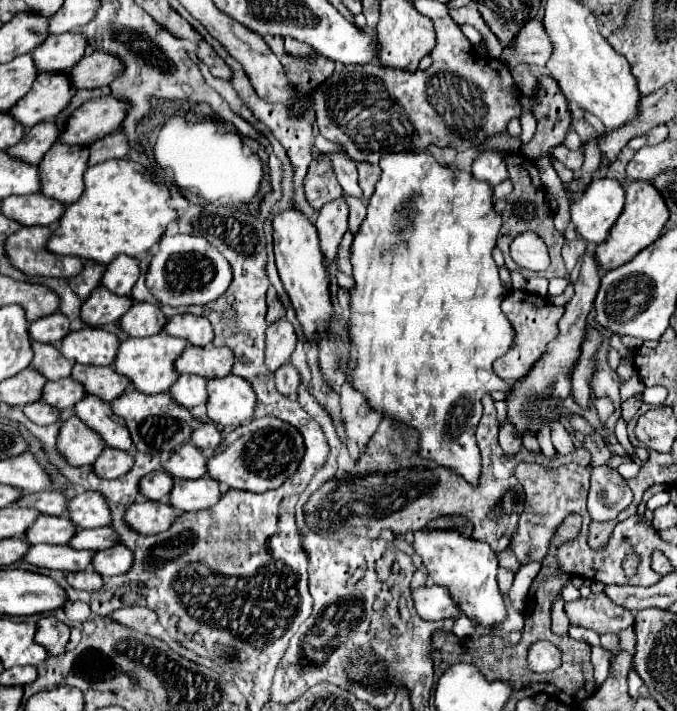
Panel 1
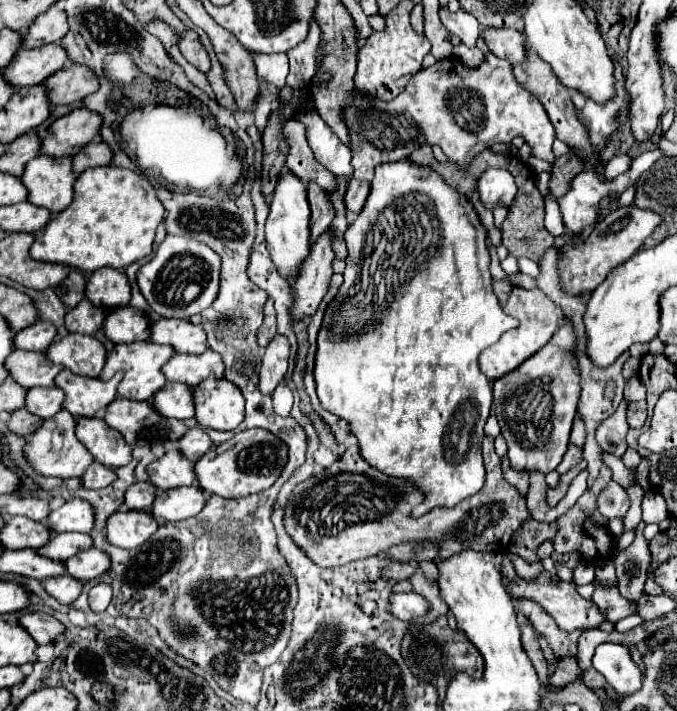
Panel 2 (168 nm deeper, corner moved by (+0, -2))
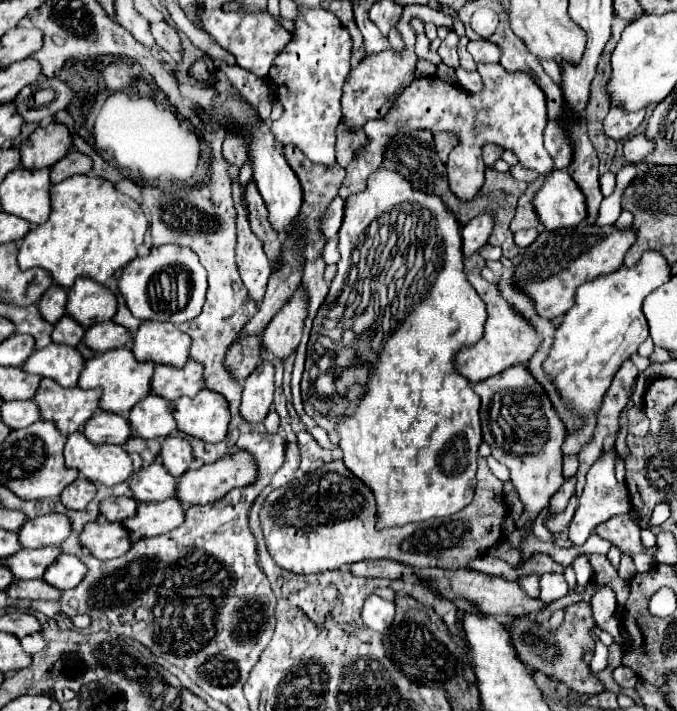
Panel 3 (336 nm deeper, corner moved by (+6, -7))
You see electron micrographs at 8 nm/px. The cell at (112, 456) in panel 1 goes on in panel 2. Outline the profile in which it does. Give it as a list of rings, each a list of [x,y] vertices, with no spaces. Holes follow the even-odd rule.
[[[91,463],[81,477],[81,485],[85,489],[103,489],[111,485],[115,479],[117,479],[115,471],[109,471],[109,467],[101,467],[99,463]]]

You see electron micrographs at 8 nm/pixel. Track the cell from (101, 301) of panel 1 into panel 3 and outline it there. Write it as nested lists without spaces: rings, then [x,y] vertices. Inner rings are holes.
[[[63,316],[63,320],[59,320],[55,324],[55,330],[53,330],[51,338],[57,344],[77,346],[83,340],[83,332],[85,332],[85,328],[81,324],[77,324],[71,316]]]

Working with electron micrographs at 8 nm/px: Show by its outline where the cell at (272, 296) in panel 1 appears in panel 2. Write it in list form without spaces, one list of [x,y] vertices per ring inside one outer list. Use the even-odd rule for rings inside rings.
[[[269,299],[265,303],[265,319],[257,331],[257,343],[259,347],[267,347],[271,343],[271,339],[275,337],[275,309],[273,309],[273,301]]]

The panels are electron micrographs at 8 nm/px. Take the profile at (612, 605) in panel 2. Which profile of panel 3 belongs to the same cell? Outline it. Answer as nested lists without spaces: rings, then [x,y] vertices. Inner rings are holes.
[[[577,602],[573,606],[567,606],[565,622],[559,626],[559,630],[549,632],[545,626],[531,622],[529,618],[519,618],[515,620],[515,626],[511,628],[511,638],[513,646],[517,650],[517,656],[527,664],[531,670],[541,670],[547,676],[555,676],[557,680],[565,682],[569,688],[581,692],[581,694],[599,694],[603,692],[601,682],[597,682],[589,666],[581,660],[581,654],[587,648],[595,646],[595,640],[589,636],[589,630],[595,626],[595,618],[591,612],[591,604],[587,602]]]

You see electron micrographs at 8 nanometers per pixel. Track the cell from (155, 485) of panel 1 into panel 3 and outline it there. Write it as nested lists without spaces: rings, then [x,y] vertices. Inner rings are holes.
[[[109,496],[107,500],[101,502],[101,514],[111,522],[123,522],[123,520],[135,516],[137,506],[139,504],[135,504],[135,500],[127,498],[127,496],[121,496],[121,498]]]

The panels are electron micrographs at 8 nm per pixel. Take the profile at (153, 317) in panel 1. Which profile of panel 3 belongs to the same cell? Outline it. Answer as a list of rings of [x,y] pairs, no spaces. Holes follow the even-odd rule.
[[[107,320],[107,322],[99,322],[87,328],[83,342],[95,352],[107,352],[113,348],[127,346],[131,342],[131,334],[121,324]]]

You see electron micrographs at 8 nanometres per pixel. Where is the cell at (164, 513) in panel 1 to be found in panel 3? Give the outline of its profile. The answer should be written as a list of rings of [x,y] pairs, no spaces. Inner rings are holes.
[[[97,520],[85,524],[81,532],[81,544],[89,548],[89,552],[99,560],[119,558],[131,548],[131,534],[123,524],[109,522],[109,520]]]

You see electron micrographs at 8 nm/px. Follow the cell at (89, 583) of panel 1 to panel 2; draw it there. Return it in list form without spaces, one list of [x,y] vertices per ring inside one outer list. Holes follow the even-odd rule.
[[[59,575],[59,577],[43,579],[41,585],[61,605],[71,605],[77,599],[77,595],[81,595],[81,589],[83,589],[83,585],[77,579],[69,577],[69,575]]]

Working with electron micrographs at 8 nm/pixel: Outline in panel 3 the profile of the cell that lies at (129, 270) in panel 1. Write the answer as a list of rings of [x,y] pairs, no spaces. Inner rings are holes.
[[[79,278],[69,288],[67,314],[75,318],[81,326],[87,328],[95,322],[111,320],[115,312],[117,312],[117,298],[107,286],[91,278]]]

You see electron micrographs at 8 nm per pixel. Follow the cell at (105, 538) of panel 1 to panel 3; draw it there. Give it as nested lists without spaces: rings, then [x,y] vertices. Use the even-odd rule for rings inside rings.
[[[59,546],[57,548],[35,548],[35,550],[19,550],[17,554],[5,558],[3,562],[9,566],[13,576],[17,580],[31,580],[41,578],[43,572],[59,558]]]

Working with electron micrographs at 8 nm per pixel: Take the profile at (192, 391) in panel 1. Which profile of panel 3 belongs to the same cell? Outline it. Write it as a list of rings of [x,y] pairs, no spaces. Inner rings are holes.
[[[151,392],[145,400],[135,404],[129,414],[129,424],[133,428],[133,436],[137,434],[145,440],[169,436],[175,430],[175,418],[171,416],[169,400],[163,400]]]

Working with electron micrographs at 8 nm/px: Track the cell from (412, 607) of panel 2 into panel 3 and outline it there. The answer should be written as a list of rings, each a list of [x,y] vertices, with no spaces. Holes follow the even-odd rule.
[[[373,594],[367,598],[367,602],[361,610],[361,616],[363,616],[363,622],[371,630],[383,634],[391,626],[391,620],[395,618],[395,604]]]

